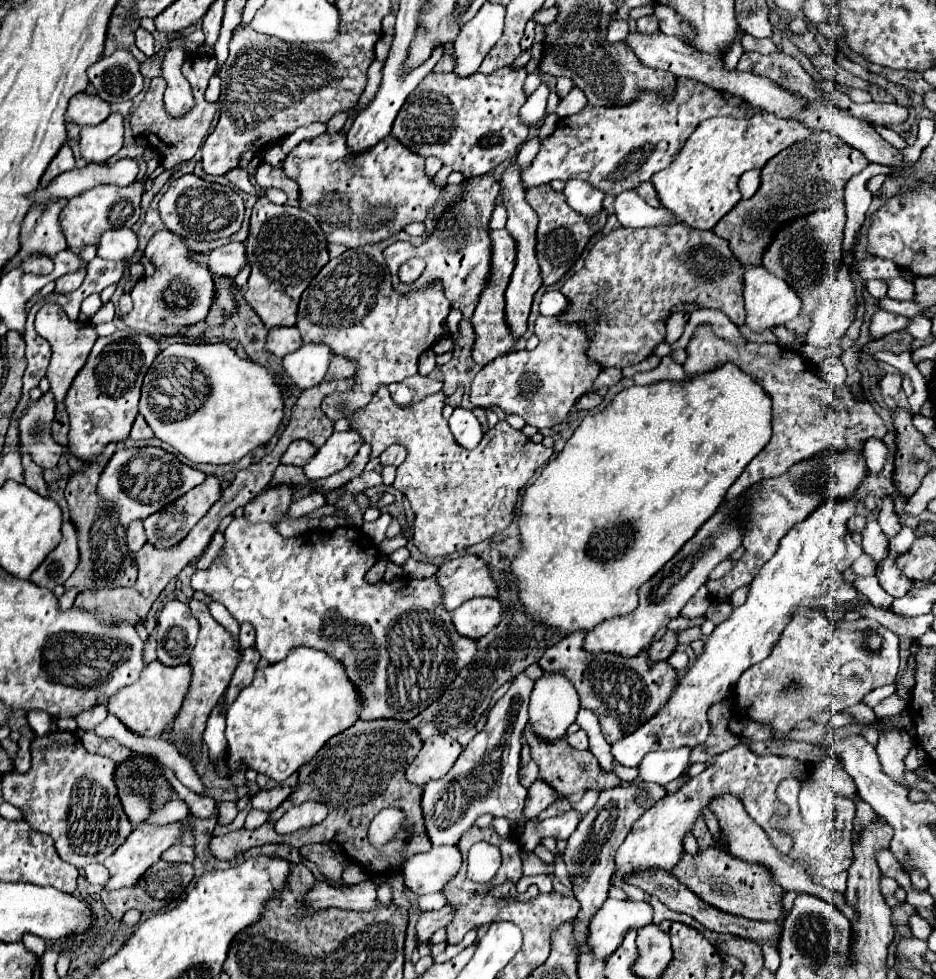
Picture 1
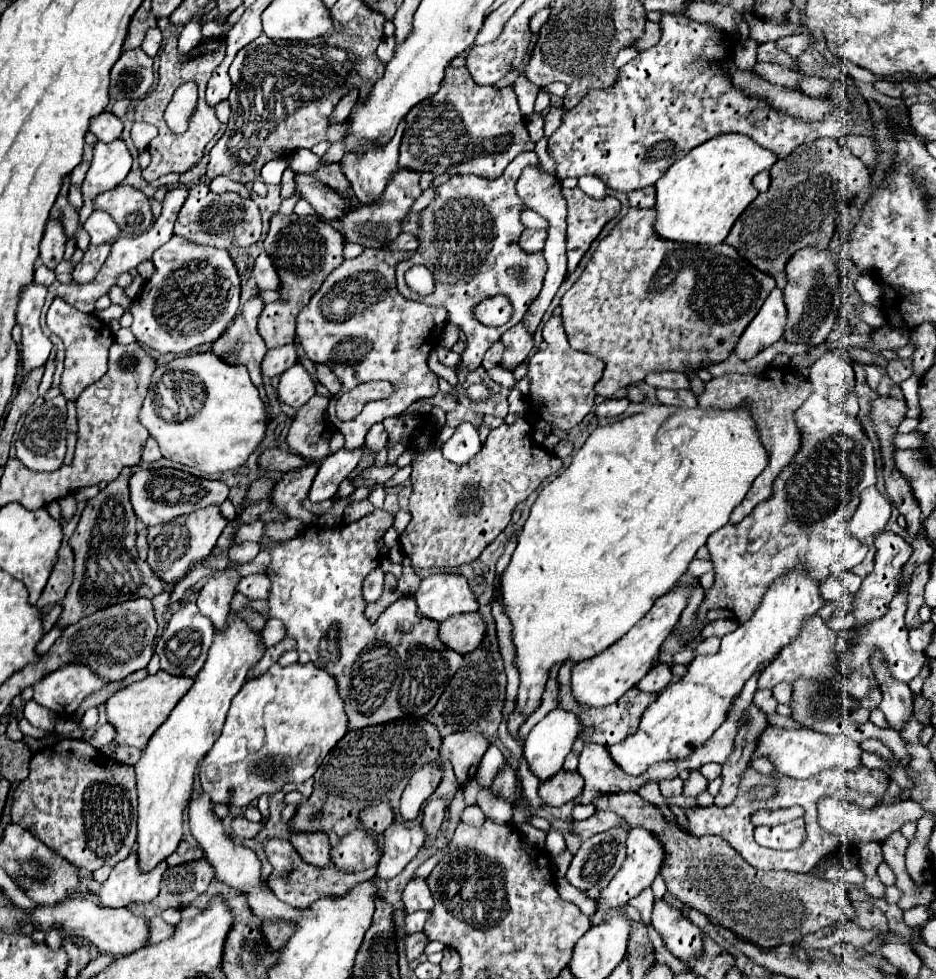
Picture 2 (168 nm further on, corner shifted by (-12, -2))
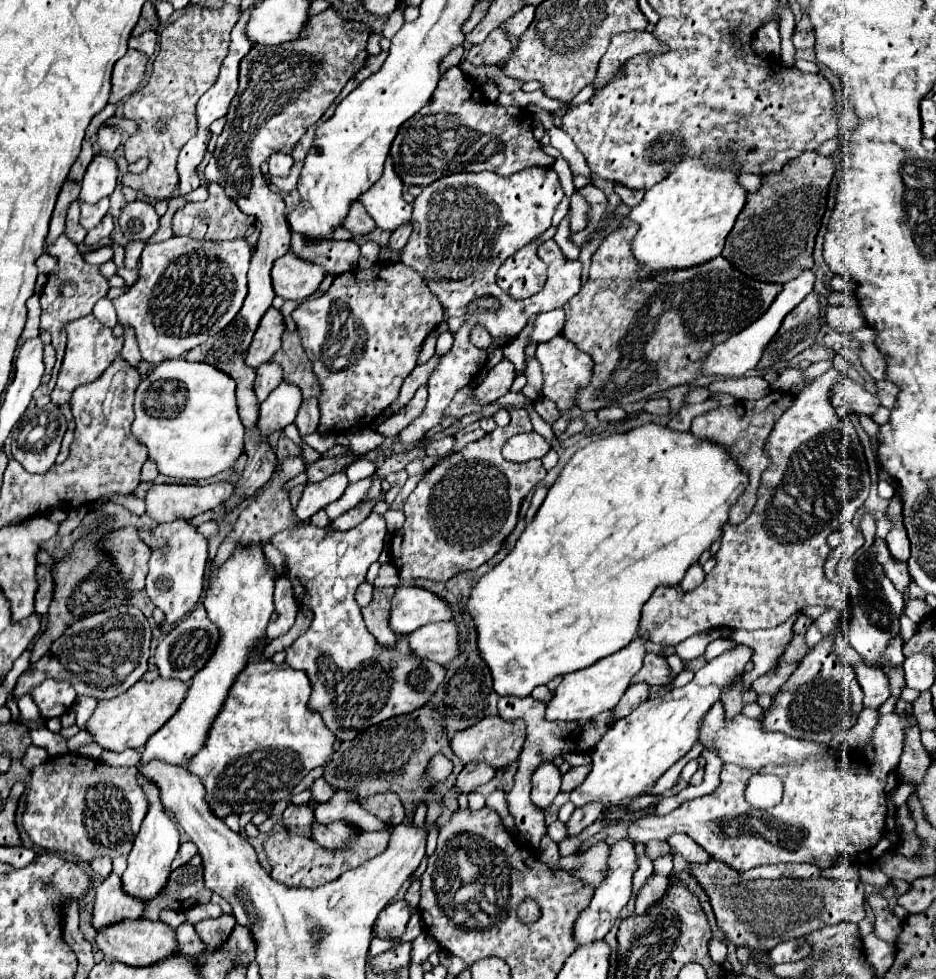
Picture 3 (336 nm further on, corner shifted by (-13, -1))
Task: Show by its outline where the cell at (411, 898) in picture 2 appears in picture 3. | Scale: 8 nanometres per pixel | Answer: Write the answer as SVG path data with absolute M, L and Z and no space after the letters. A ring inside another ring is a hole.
M392 901L388 903L378 919L374 921L374 935L380 939L392 937L392 939L400 939L406 933L406 923L410 919L410 909L404 901Z

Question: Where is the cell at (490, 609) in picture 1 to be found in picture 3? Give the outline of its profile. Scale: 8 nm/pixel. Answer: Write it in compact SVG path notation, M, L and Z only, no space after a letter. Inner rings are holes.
M454 621L424 625L408 635L408 647L414 657L446 665L458 655L458 629Z

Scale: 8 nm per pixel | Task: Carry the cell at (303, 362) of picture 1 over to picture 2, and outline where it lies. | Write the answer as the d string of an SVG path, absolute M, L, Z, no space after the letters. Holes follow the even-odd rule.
M299 362L281 374L277 392L285 404L297 410L315 394L315 388L317 388L317 378L311 376Z

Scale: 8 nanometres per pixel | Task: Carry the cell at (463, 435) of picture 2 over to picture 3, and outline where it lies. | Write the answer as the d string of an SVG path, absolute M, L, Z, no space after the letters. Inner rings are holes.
M454 437L434 439L434 441L430 441L430 443L428 443L428 447L426 447L426 455L428 455L428 457L440 457L440 459L442 459L442 457L450 455L450 451L452 451L454 443L456 443L456 439L454 439Z

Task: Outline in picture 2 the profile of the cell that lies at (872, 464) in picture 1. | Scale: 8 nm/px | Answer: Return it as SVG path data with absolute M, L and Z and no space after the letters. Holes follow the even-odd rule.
M869 486L861 492L861 504L853 518L847 522L847 528L857 540L865 540L867 536L883 532L889 518L891 502L875 486Z

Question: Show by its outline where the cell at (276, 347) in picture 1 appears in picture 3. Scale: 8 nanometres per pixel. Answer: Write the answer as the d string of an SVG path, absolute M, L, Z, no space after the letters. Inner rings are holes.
M264 363L256 369L256 397L262 403L282 383L282 369L276 363Z

